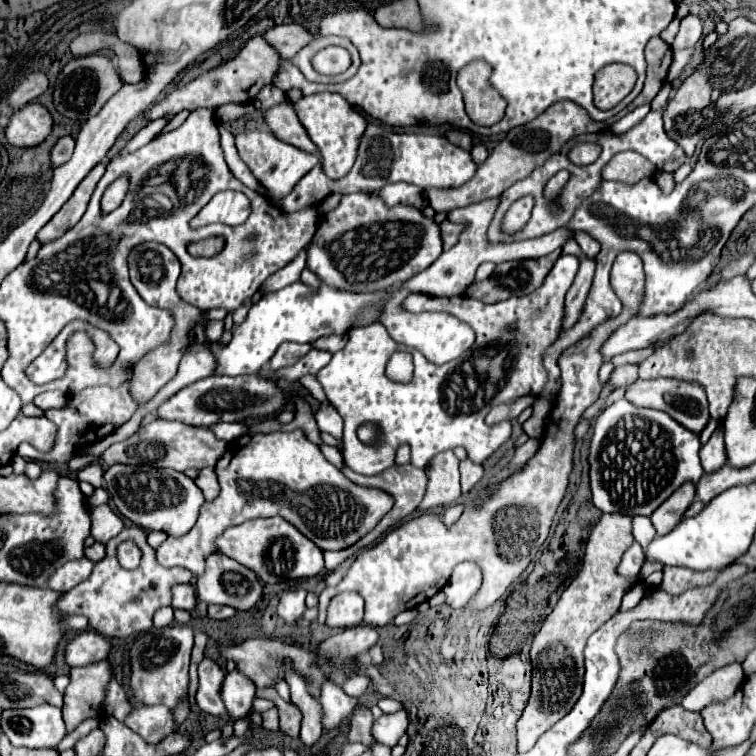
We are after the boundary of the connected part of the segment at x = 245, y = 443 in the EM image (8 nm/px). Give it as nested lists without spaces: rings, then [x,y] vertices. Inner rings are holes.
[[[300,429],[254,437],[242,435],[228,443],[226,455],[222,455],[214,469],[222,487],[220,495],[202,505],[200,517],[190,533],[184,537],[168,537],[156,549],[156,557],[162,567],[186,567],[200,577],[204,573],[206,559],[218,553],[216,539],[230,525],[272,515],[284,517],[324,551],[346,549],[372,531],[394,505],[394,497],[390,493],[360,487],[346,479]]]

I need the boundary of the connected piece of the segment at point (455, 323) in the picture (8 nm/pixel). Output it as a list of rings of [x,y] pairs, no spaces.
[[[392,287],[392,299],[386,303],[384,307],[384,313],[382,317],[378,319],[380,323],[384,323],[384,327],[388,329],[390,337],[396,341],[396,343],[402,343],[406,347],[412,347],[416,351],[420,351],[430,363],[434,365],[444,365],[452,359],[456,359],[458,355],[462,355],[466,349],[472,347],[474,343],[474,331],[460,319],[456,319],[451,314],[445,312],[436,313],[422,313],[422,315],[414,315],[414,313],[408,313],[408,311],[402,311],[402,299],[406,295],[410,295],[410,291],[406,289],[398,289]]]

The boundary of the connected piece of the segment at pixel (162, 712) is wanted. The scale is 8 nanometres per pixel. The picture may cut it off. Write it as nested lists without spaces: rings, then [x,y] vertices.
[[[144,705],[136,707],[128,719],[126,725],[134,729],[146,743],[160,743],[170,733],[178,731],[178,723],[174,721],[174,713],[166,705]]]

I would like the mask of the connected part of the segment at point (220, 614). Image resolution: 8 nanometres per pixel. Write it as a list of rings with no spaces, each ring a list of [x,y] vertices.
[[[208,605],[208,617],[214,621],[224,621],[230,619],[232,615],[236,615],[236,611],[232,607],[218,607],[218,605]]]

